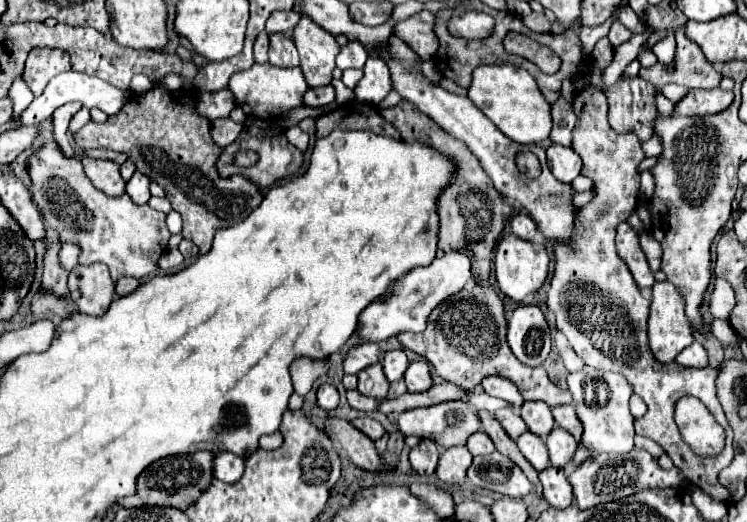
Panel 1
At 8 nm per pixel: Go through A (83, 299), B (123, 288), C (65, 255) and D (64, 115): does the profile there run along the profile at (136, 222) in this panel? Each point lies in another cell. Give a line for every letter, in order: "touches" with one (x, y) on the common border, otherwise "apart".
A: touches (103, 263)
B: touches (127, 276)
C: touches (77, 247)
D: touches (63, 151)

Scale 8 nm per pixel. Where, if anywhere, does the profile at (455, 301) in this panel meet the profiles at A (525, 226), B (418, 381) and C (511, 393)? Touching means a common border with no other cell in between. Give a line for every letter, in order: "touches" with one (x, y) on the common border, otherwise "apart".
A: apart
B: touches (428, 364)
C: touches (509, 381)

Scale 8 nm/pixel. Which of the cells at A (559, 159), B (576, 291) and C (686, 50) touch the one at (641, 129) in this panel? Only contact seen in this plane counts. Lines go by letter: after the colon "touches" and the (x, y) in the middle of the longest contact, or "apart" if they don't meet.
A: apart
B: touches (609, 122)
C: touches (645, 80)

